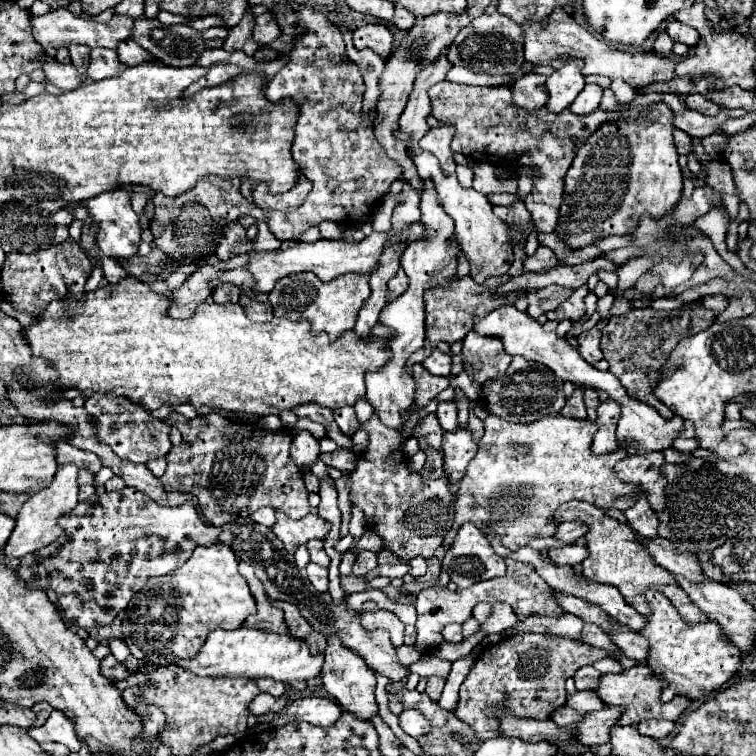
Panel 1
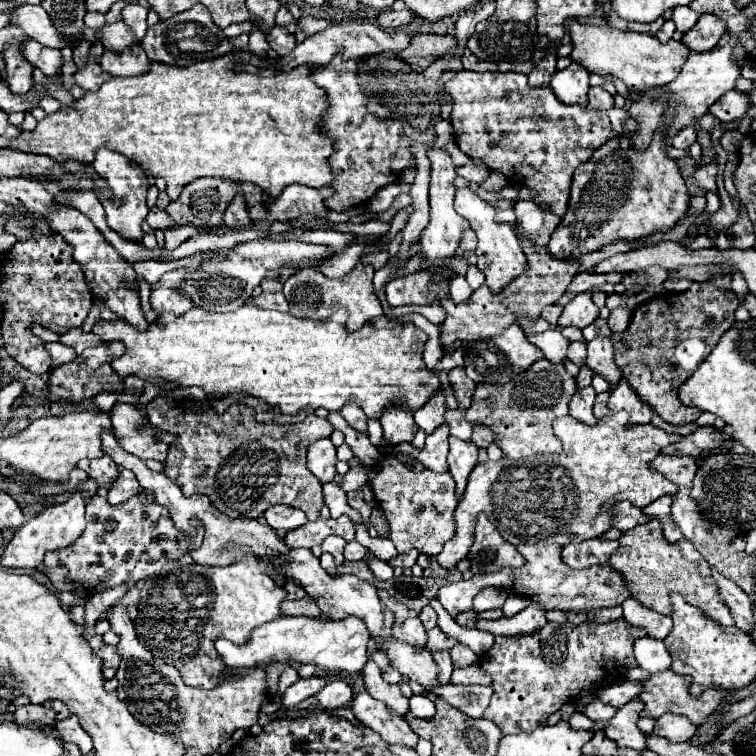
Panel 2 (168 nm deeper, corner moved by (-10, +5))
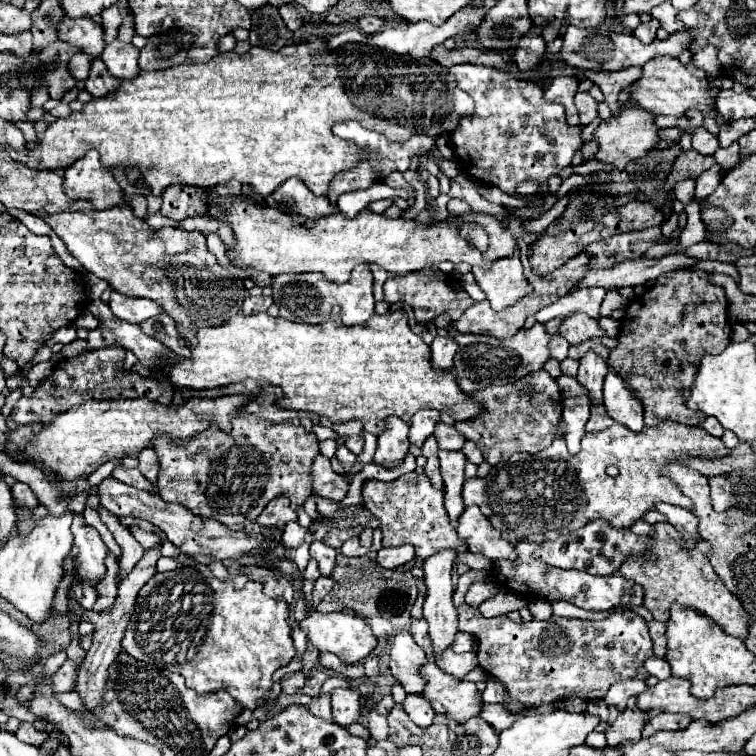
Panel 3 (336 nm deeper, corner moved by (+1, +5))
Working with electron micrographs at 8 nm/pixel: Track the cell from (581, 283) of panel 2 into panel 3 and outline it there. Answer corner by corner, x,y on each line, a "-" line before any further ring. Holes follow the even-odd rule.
672,253
660,259
628,259
622,263
612,265
610,269
590,269
582,281
578,281
578,289
582,287
604,287
604,289
618,289
618,287
638,287
646,281
658,279
660,275
674,271
676,267
690,267
696,259
686,257
684,253

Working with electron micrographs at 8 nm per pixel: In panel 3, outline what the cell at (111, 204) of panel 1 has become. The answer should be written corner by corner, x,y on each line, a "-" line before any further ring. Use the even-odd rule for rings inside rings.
90,149
82,159
78,159
72,167
64,173
64,191
68,195
78,195
82,199
92,201
98,207
114,207
124,205
124,193
116,183
114,175
102,167
98,151
-
78,187
78,189
76,189
-
94,193
102,193
100,197

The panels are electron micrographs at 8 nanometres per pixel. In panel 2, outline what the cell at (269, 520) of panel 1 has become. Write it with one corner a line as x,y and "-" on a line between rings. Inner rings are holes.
287,505
269,507
263,517
267,519
269,527
275,529
277,533
287,533
287,531
293,531
307,523
307,517
303,515
303,511
299,511
295,507
287,507

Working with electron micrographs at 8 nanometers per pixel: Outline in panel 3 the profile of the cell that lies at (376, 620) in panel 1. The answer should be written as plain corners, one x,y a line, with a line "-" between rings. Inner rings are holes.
400,631
390,639
390,669
406,693
420,693
424,689
424,679
418,675
420,663
426,663
426,655
410,631

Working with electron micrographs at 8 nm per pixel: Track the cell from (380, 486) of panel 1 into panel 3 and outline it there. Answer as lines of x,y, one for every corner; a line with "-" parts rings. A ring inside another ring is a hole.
408,473
394,481
366,481
364,489
364,507
380,519
380,529
384,533
382,545
384,547
400,547
410,543
416,549
418,559
428,559
440,549
456,549
458,553
466,551
464,541
458,537
456,529
452,527
446,509
444,509
444,491
432,487
426,475

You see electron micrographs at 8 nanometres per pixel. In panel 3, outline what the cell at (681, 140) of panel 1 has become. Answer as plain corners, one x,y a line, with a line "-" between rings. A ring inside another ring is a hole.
678,127
662,129
662,131
660,131
660,143
658,143
656,147
658,147
658,149
668,149
668,147
672,147
674,143
678,143
680,137
682,137
682,129
678,129

